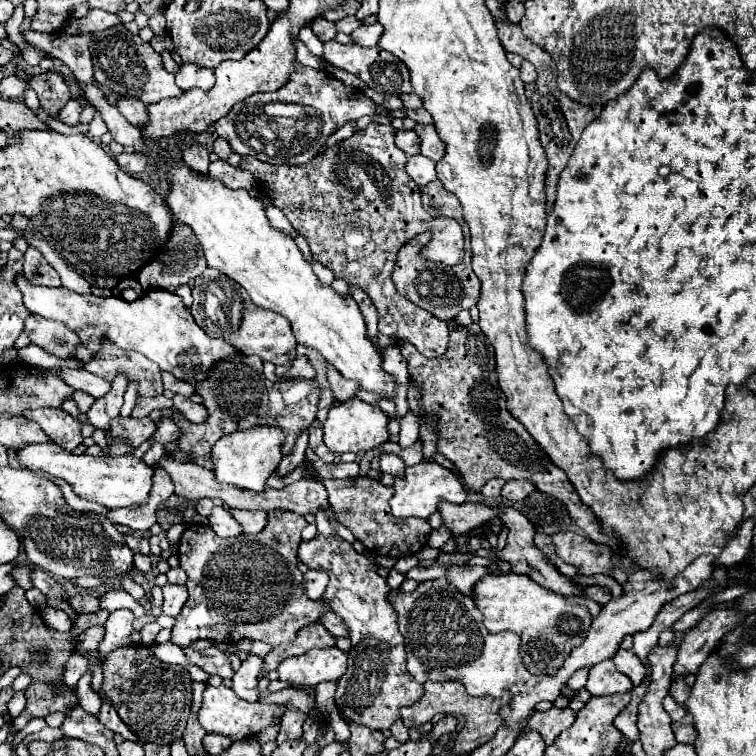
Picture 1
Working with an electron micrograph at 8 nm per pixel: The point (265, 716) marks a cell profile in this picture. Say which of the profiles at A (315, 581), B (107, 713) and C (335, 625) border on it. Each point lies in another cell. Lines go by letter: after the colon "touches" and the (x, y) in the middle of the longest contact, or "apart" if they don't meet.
A: apart
B: apart
C: apart

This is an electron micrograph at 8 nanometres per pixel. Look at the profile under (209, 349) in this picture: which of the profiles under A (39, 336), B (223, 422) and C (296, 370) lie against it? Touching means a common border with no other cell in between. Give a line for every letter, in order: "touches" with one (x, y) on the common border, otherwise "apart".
A: touches (60, 322)
B: touches (215, 366)
C: apart

